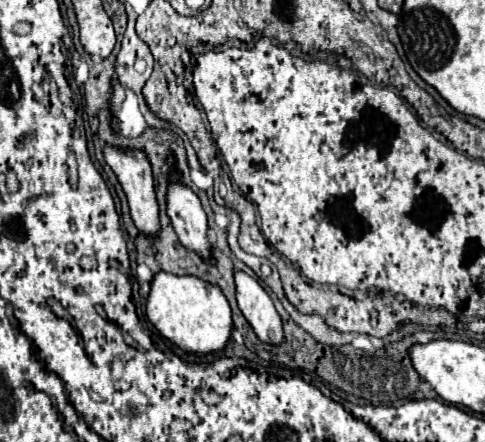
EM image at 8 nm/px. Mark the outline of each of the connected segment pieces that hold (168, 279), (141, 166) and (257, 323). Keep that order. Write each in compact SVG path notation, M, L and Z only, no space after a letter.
M158 272L150 286L146 314L164 338L168 338L172 344L188 354L216 354L222 352L232 340L234 324L228 300L218 286L212 286L194 276L174 276L168 272Z
M112 146L104 148L104 156L106 156L108 166L114 170L114 174L118 176L118 182L124 188L124 194L126 194L128 204L130 204L130 216L132 216L136 228L146 236L158 236L158 232L160 232L160 208L158 208L156 192L154 192L154 180L152 180L152 170L150 170L148 158L142 152L122 152L122 150L112 148Z
M236 272L236 298L244 318L250 322L252 330L264 344L280 346L284 344L282 318L274 308L274 302L266 294L266 290L258 284L256 278Z

